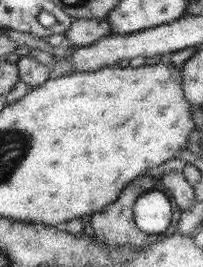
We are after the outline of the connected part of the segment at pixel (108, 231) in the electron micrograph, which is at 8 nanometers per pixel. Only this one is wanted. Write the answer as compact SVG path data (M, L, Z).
M137 176L133 181L129 182L121 194L119 194L119 198L117 198L113 203L106 205L103 210L97 211L97 213L91 214L91 226L94 229L94 235L97 237L97 241L101 241L103 245L107 245L107 247L111 247L111 249L115 249L115 247L125 247L125 245L129 245L133 251L139 251L139 249L145 249L147 245L151 245L151 243L157 243L157 241L161 241L161 239L165 237L169 237L173 235L177 231L177 223L179 221L179 216L182 211L179 209L177 204L173 204L172 208L172 219L171 225L167 227L167 229L160 234L149 234L145 233L145 231L141 231L139 227L137 227L136 223L133 221L133 213L132 207L135 204L135 200L143 193L143 191L161 191L164 193L170 200L171 191L163 185L160 178L145 176L142 177Z

